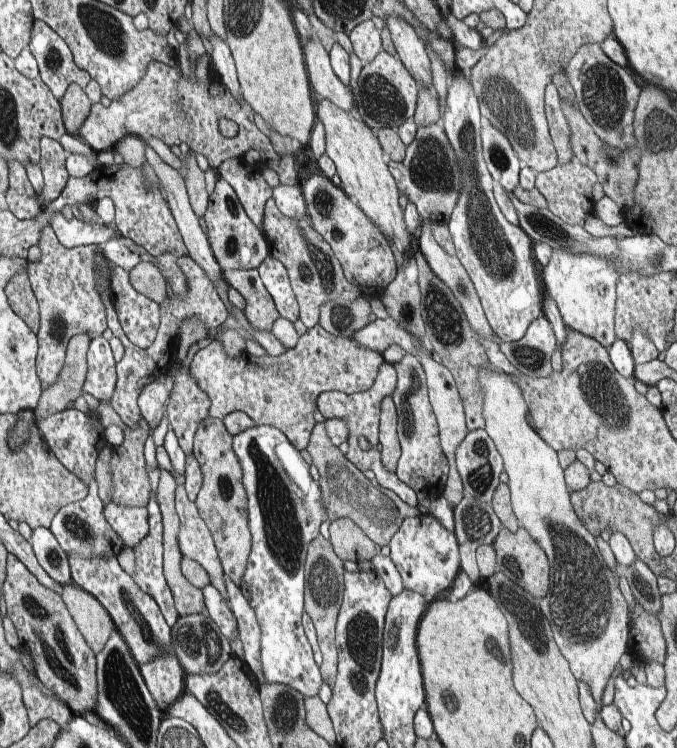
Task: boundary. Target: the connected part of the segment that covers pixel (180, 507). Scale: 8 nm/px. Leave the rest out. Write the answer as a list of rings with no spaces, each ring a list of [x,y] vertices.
[[[177,486],[175,490],[175,508],[180,520],[180,530],[178,531],[178,546],[183,556],[192,558],[203,566],[210,577],[210,584],[217,588],[226,602],[228,602],[228,596],[226,593],[226,581],[228,580],[224,574],[223,566],[220,562],[217,548],[215,547],[212,534],[204,520],[202,520],[200,513],[198,512],[195,502],[192,502],[188,498],[185,486]]]

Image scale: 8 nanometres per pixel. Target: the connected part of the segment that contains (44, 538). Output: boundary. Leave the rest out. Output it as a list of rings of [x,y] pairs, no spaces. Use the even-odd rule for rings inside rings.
[[[40,527],[33,530],[29,542],[37,558],[49,575],[62,586],[72,583],[69,558],[50,529]]]

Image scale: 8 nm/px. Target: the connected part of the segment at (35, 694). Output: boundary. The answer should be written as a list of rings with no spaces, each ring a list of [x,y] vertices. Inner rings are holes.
[[[34,682],[24,685],[24,701],[28,707],[29,720],[33,724],[50,719],[64,727],[74,716],[68,705],[42,694]]]

